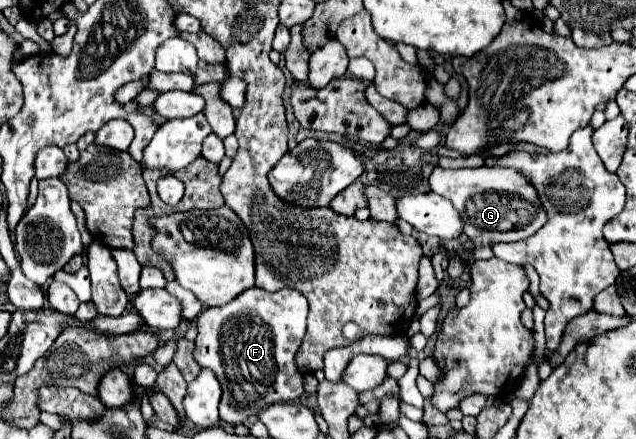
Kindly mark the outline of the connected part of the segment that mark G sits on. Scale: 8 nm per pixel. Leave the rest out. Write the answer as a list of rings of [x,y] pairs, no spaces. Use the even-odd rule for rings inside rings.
[[[479,166],[459,170],[435,168],[429,178],[429,184],[433,192],[449,198],[461,212],[465,234],[471,238],[475,246],[517,242],[535,234],[547,222],[547,210],[543,208],[535,186],[515,168],[505,166]]]

